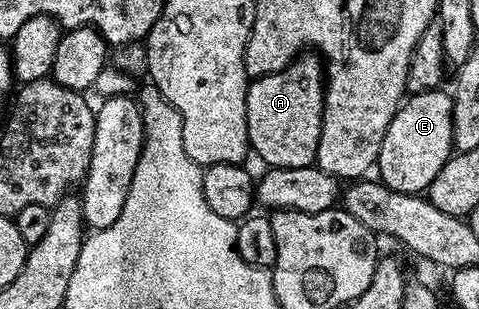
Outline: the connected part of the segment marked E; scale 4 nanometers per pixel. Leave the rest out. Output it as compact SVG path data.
M441 87L427 92L416 92L405 97L404 103L392 118L384 134L376 165L377 179L397 192L422 194L429 189L432 178L440 174L444 162L455 151L452 138L454 97Z

